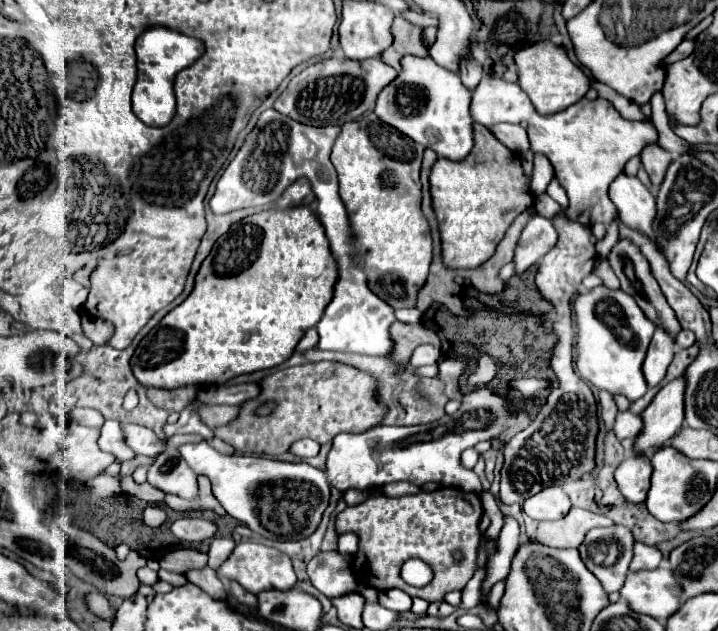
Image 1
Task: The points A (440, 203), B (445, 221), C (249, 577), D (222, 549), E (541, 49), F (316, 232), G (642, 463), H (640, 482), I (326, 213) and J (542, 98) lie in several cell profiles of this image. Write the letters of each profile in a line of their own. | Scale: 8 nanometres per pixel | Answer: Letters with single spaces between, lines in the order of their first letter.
A B
C
D
E J
F
G H
I

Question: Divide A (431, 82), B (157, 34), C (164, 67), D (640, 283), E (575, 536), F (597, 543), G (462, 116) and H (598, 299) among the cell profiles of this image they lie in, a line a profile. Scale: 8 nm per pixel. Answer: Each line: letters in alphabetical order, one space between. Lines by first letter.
A G
B C
D
E
F
H

